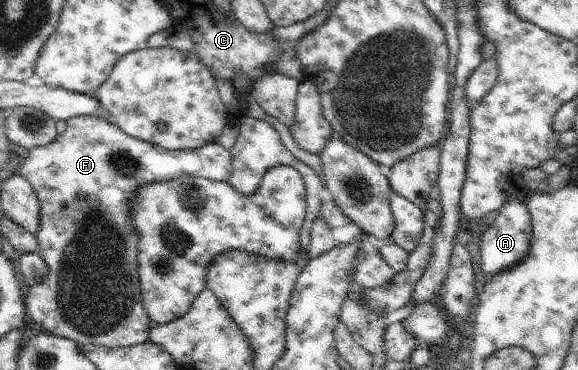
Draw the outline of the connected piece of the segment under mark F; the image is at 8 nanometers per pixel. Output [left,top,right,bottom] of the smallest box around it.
[19,115,233,349]

